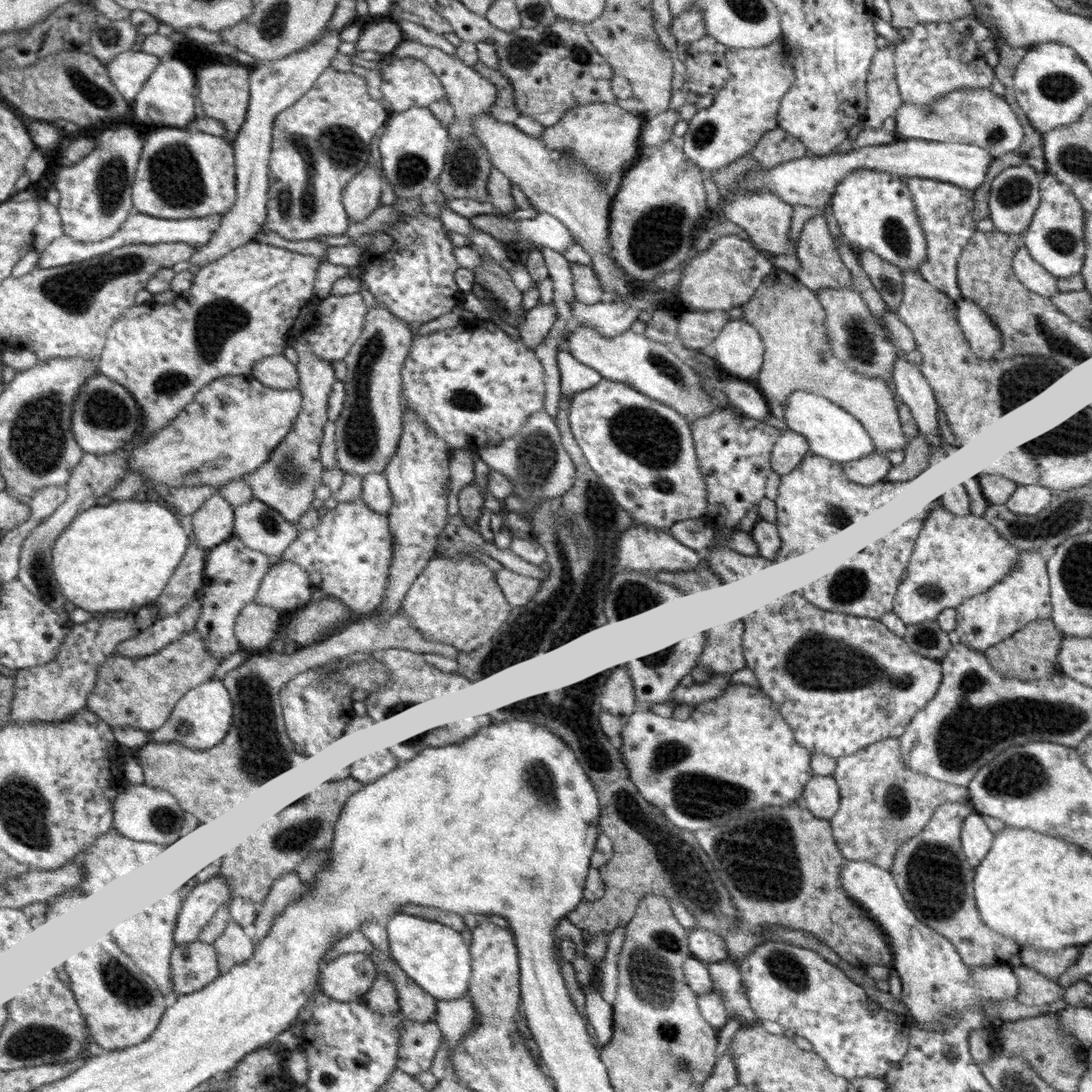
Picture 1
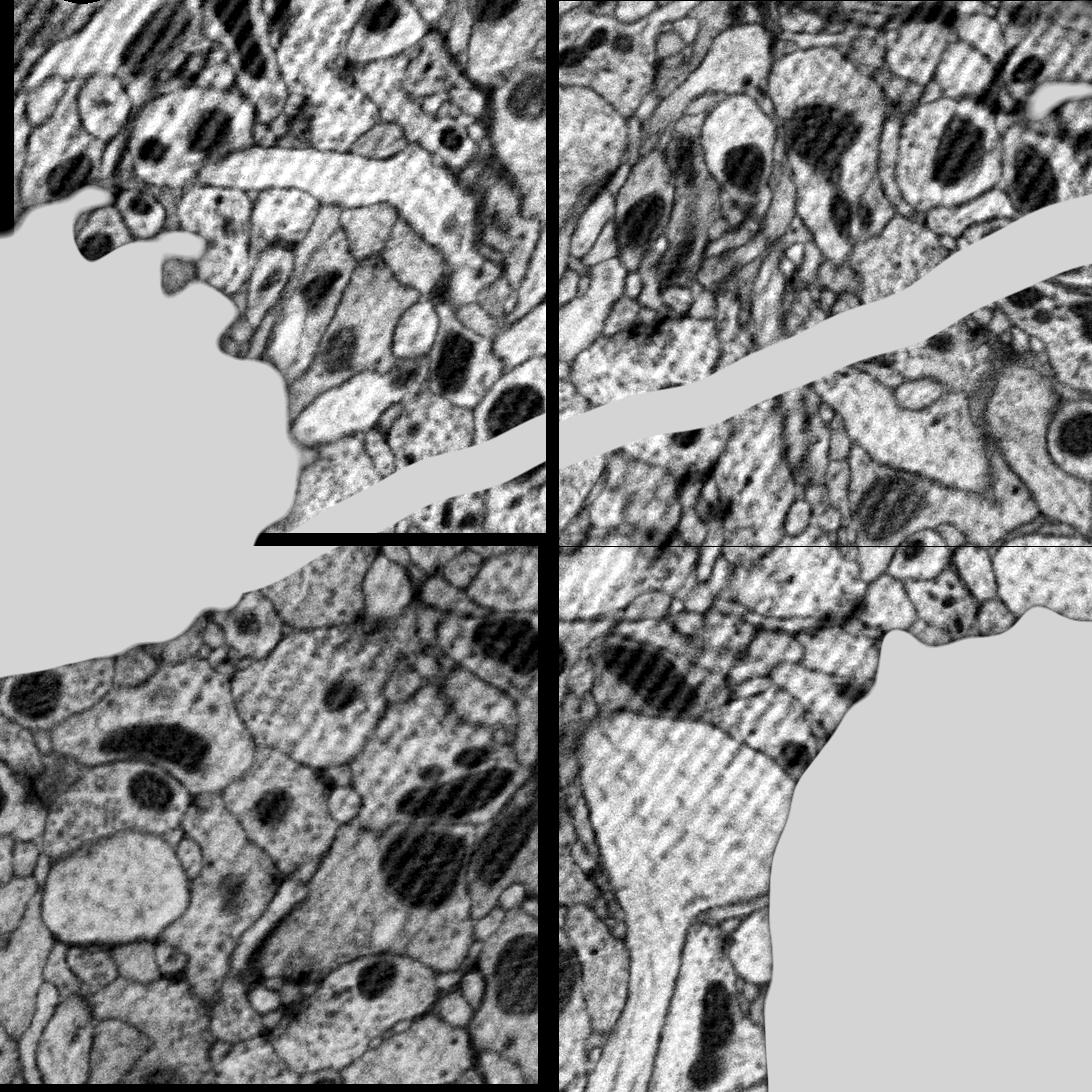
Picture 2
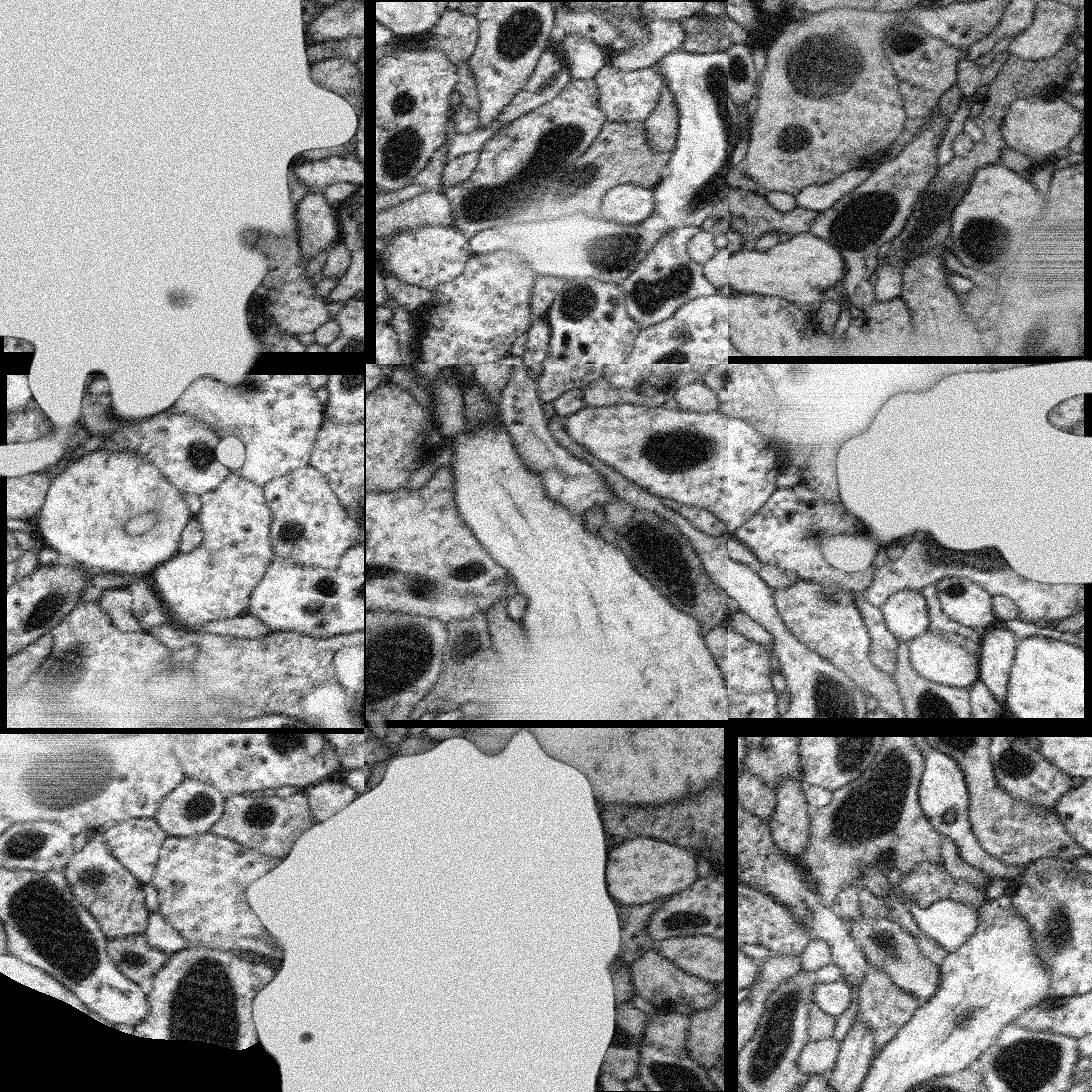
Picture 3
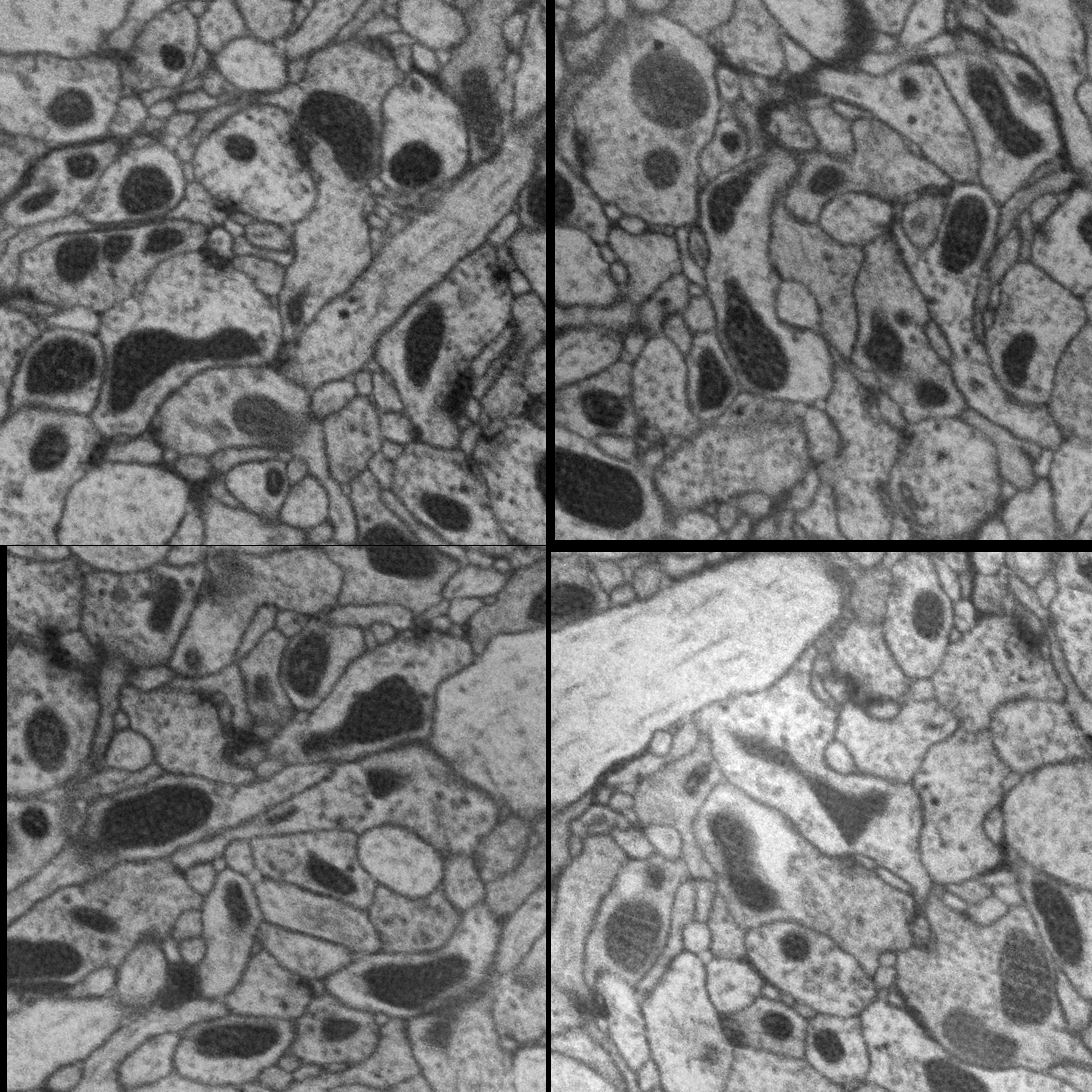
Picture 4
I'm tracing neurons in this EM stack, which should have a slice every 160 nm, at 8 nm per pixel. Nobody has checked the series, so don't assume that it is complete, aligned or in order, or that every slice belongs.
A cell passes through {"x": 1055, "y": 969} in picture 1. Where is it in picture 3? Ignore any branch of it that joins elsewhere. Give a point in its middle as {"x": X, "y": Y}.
{"x": 119, "y": 604}

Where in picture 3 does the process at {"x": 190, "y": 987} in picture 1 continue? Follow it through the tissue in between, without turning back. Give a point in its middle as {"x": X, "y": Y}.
{"x": 834, "y": 999}

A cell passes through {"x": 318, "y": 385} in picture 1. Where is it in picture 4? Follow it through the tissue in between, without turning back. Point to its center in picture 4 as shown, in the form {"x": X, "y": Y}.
{"x": 242, "y": 407}

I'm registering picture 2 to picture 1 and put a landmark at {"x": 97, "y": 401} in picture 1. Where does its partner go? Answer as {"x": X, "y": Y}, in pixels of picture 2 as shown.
{"x": 1068, "y": 427}

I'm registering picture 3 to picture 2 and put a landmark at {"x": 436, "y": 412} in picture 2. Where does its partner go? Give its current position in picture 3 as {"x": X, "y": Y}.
{"x": 606, "y": 299}

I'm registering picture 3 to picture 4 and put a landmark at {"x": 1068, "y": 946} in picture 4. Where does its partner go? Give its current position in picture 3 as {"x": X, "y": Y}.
{"x": 59, "y": 603}

